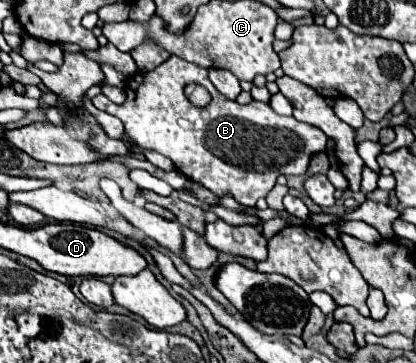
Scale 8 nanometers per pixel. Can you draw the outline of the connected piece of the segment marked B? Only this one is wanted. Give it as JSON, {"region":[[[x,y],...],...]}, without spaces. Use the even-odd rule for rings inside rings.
{"region":[[[170,57],[154,71],[136,73],[126,81],[124,93],[126,101],[122,105],[112,103],[102,93],[96,95],[92,103],[118,117],[124,123],[126,135],[138,147],[166,155],[190,181],[200,183],[216,195],[230,191],[242,205],[252,207],[260,197],[266,197],[278,175],[304,175],[310,157],[326,149],[326,135],[314,125],[276,115],[272,107],[262,101],[240,105],[226,99],[210,83],[206,69],[180,57]],[[188,83],[198,83],[208,89],[212,95],[208,107],[194,107],[186,99],[184,87]],[[264,141],[270,141],[268,161],[264,161]]]}

